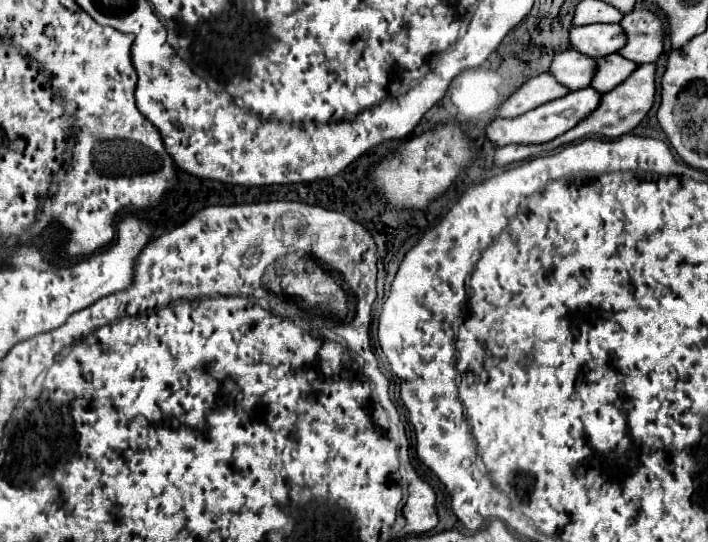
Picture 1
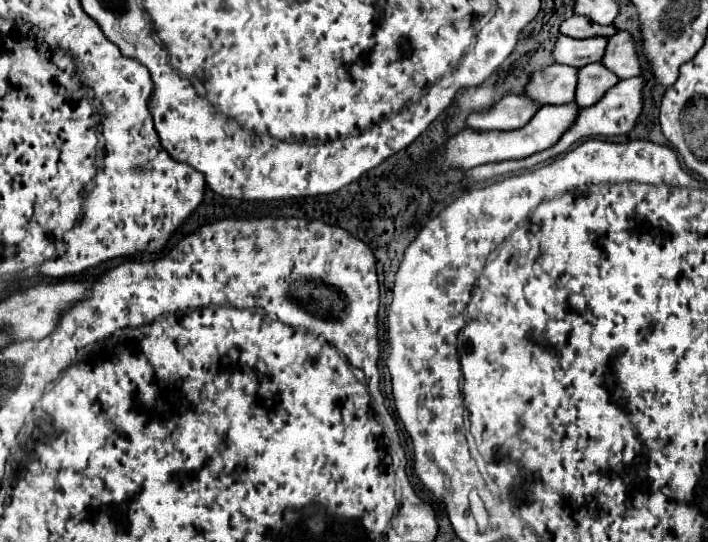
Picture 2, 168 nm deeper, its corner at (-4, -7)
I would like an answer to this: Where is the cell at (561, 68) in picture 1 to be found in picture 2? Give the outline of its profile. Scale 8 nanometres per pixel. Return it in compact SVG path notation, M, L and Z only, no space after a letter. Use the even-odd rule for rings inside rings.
M550 65L542 71L534 71L524 87L526 99L538 105L564 105L574 101L576 71L568 65Z

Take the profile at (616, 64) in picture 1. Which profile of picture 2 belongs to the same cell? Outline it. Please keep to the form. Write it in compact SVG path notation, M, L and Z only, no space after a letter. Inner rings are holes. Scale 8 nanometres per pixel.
M590 63L578 69L578 85L576 85L576 99L578 107L588 107L598 103L602 95L618 83L618 77L604 69L600 63Z

